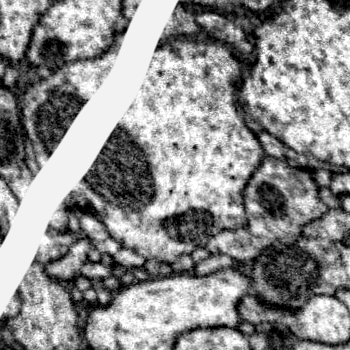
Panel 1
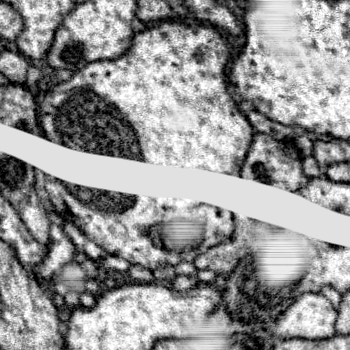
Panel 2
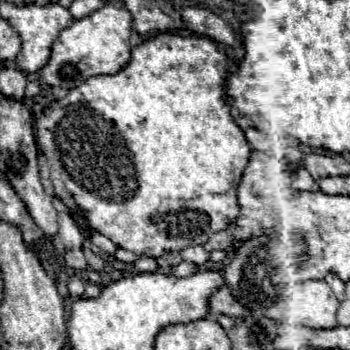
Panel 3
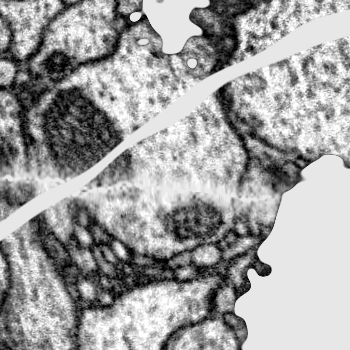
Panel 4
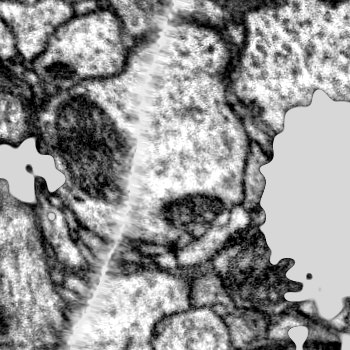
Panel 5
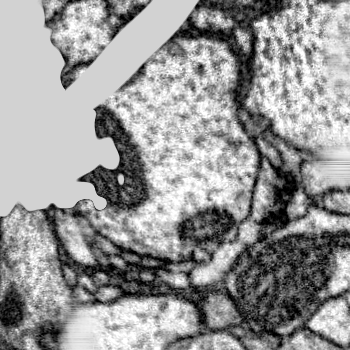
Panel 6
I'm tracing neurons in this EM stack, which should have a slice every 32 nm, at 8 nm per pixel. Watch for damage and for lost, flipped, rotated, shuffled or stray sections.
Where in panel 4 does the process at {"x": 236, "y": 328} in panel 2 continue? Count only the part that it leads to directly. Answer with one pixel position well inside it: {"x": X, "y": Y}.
{"x": 225, "y": 301}

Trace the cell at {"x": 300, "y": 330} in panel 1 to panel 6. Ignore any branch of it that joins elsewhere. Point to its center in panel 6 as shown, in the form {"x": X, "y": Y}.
{"x": 333, "y": 321}

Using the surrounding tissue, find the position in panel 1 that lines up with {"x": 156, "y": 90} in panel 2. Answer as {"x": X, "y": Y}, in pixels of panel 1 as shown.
{"x": 165, "y": 109}

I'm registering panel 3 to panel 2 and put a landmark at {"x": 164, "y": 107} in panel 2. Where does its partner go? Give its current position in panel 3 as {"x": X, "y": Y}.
{"x": 161, "y": 123}

